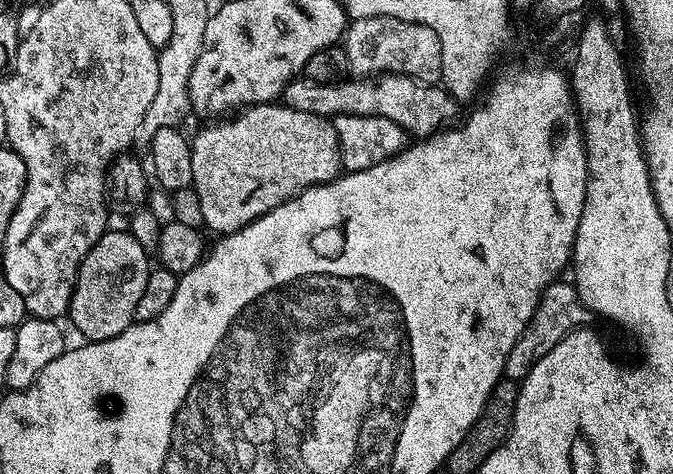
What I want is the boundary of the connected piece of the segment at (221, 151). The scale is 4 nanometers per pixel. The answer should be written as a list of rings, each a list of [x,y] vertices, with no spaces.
[[[269,102],[245,107],[239,114],[221,120],[224,120],[221,124],[197,130],[196,137],[191,137],[189,154],[193,167],[191,187],[195,189],[201,203],[203,227],[213,228],[216,234],[227,234],[244,228],[270,209],[291,200],[301,190],[336,179],[341,171],[336,131],[323,116],[287,108],[282,102]]]

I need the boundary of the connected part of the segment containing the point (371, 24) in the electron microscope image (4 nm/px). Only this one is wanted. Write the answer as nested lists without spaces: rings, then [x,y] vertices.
[[[389,16],[358,18],[347,25],[342,47],[346,50],[349,69],[360,78],[396,72],[426,84],[436,84],[442,74],[442,42],[438,42],[438,34],[434,34],[430,26],[422,26],[418,22]]]

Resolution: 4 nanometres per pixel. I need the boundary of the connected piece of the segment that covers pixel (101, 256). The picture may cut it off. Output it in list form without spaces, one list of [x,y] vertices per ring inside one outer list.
[[[127,230],[112,231],[105,231],[101,240],[84,255],[76,271],[72,301],[68,303],[67,319],[72,319],[73,326],[88,342],[109,340],[129,328],[134,322],[138,298],[142,298],[142,290],[146,290],[149,249],[143,248]]]

